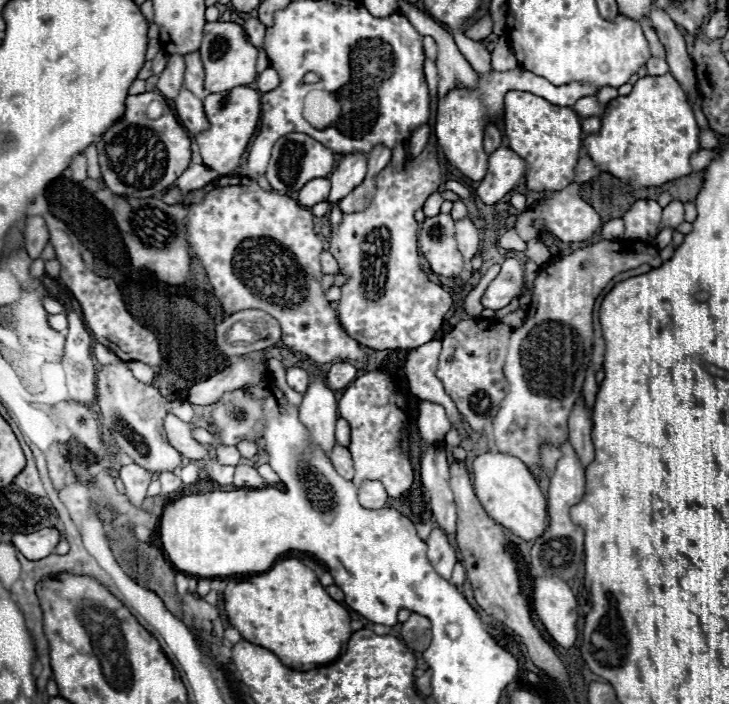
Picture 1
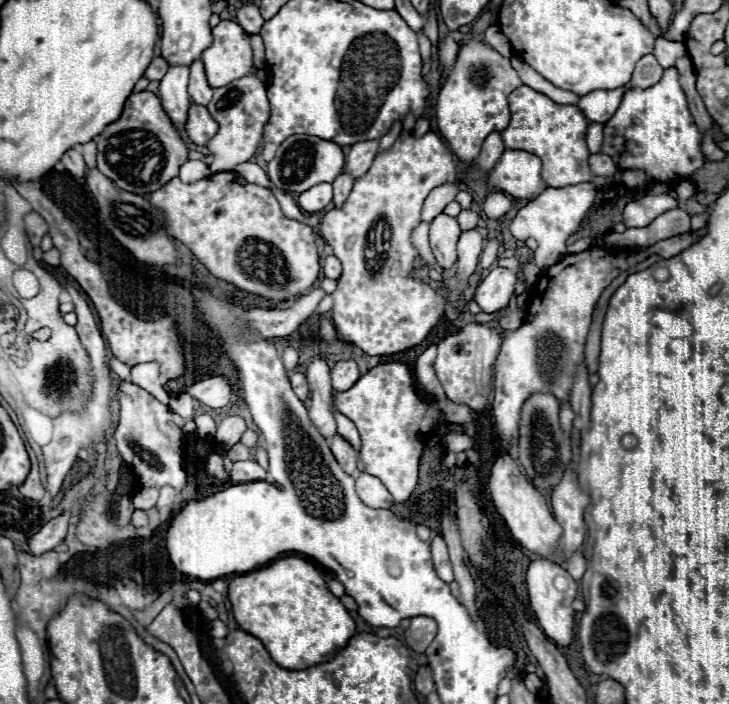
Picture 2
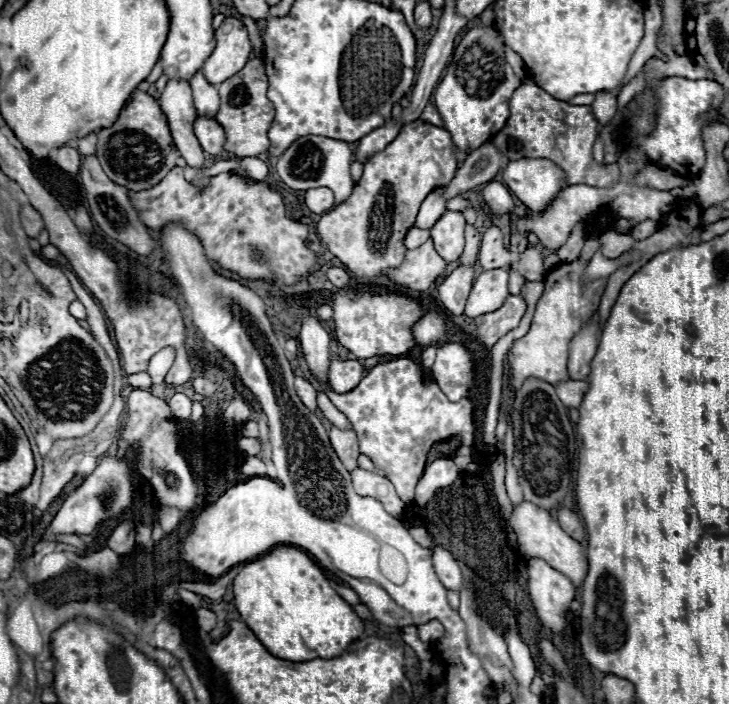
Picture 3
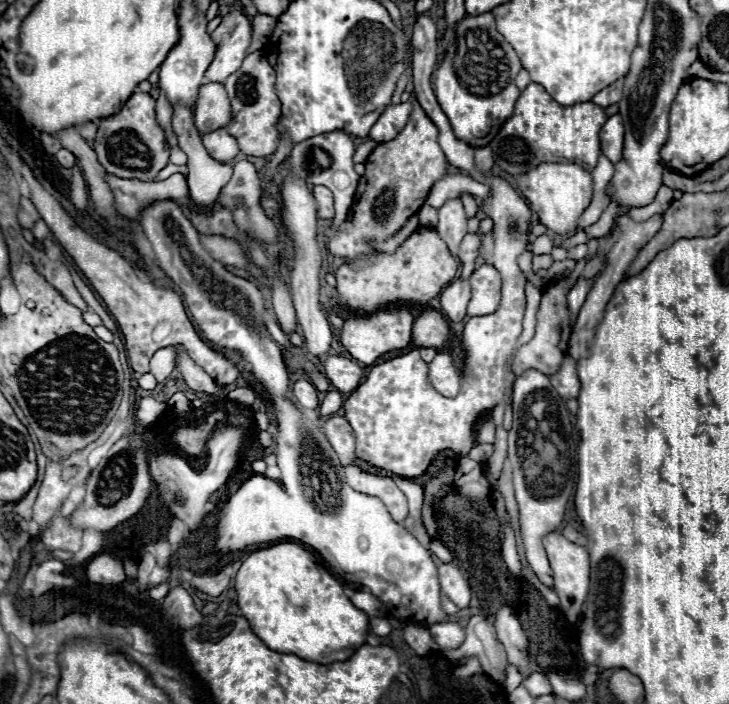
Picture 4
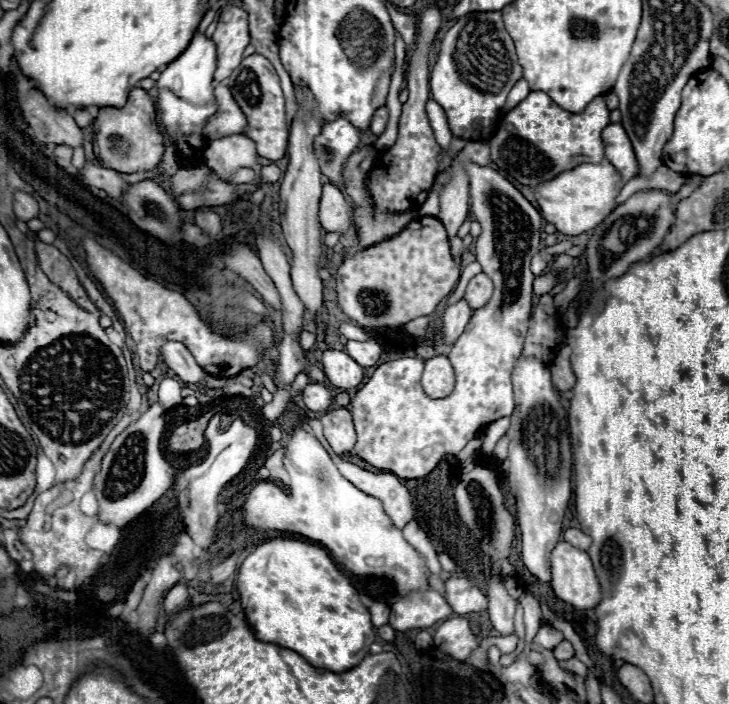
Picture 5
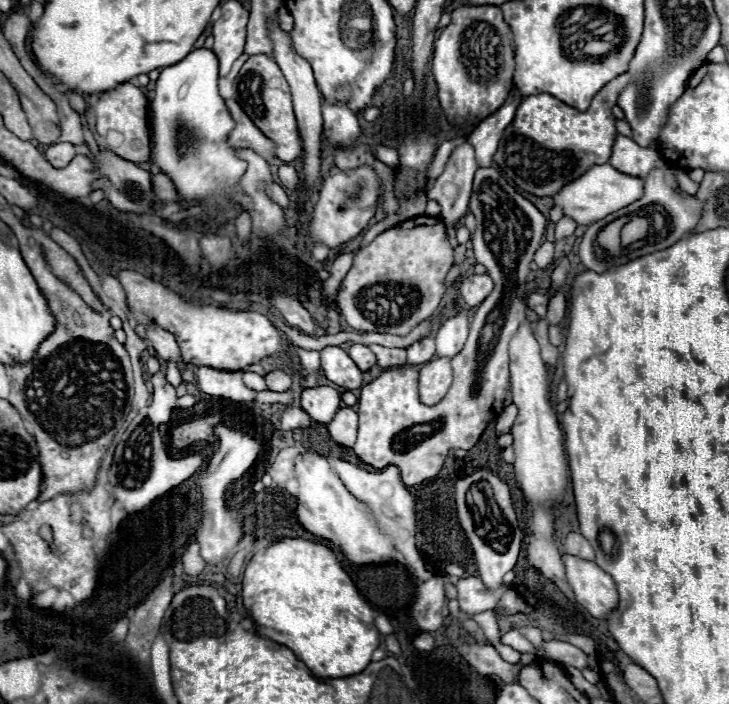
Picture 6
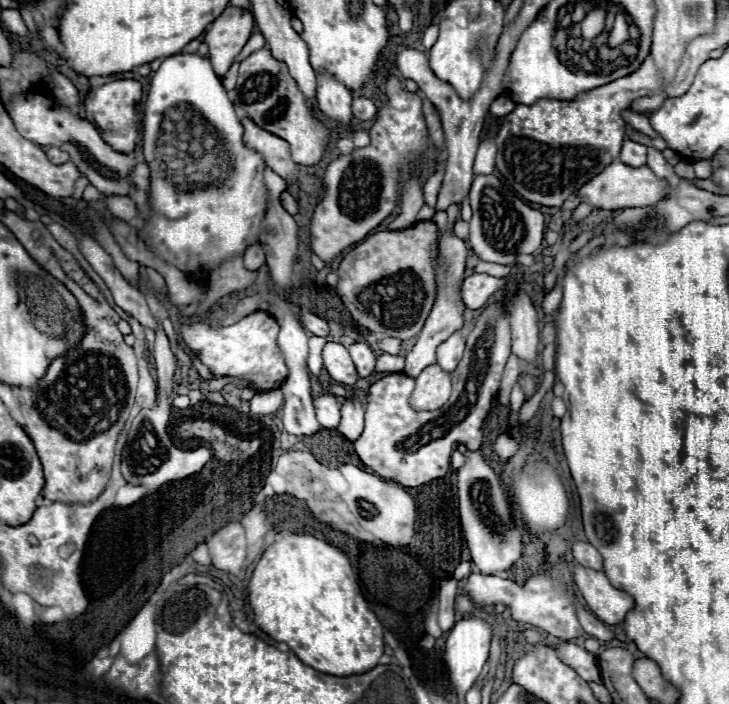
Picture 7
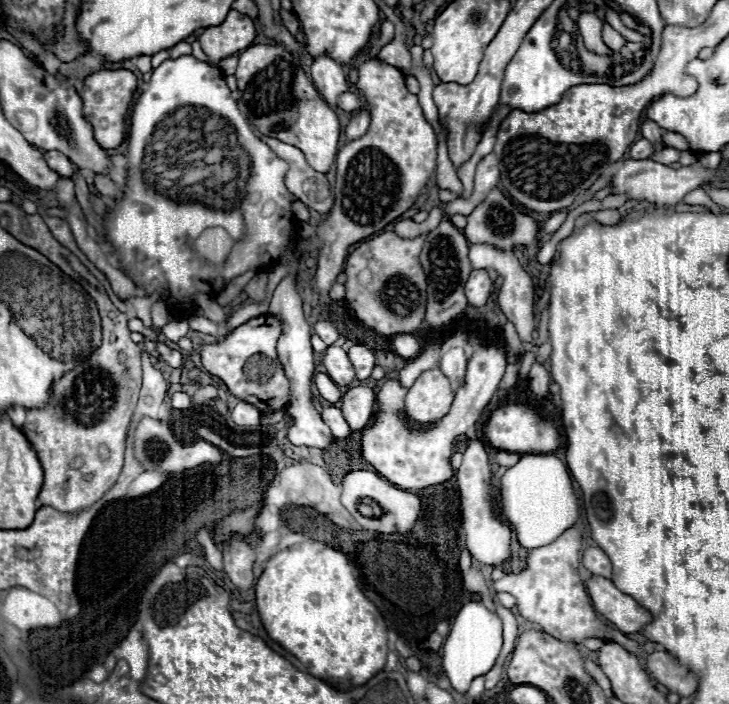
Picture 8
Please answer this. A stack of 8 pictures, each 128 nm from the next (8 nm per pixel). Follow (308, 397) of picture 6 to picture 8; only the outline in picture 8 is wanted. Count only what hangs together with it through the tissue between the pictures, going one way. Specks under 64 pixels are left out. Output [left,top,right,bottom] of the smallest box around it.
[322,406,352,438]

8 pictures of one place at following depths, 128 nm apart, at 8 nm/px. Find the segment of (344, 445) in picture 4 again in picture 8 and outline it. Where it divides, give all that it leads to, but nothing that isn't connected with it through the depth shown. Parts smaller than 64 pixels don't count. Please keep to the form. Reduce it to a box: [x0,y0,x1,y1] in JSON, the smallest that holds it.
[342,386,374,432]

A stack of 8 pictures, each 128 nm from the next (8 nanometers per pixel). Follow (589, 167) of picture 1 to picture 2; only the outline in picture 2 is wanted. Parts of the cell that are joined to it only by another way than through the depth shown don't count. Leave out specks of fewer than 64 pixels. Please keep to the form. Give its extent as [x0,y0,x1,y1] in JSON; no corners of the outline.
[588,154,618,176]

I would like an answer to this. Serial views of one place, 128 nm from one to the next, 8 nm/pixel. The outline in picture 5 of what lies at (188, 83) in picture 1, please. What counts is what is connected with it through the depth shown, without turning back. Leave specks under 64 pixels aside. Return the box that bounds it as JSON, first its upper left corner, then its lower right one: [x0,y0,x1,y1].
[204,84,246,140]

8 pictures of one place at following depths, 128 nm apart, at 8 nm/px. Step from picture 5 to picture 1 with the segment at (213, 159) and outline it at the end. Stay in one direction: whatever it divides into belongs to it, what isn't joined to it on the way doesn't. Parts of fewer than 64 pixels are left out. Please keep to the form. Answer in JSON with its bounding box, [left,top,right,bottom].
[174,88,208,134]

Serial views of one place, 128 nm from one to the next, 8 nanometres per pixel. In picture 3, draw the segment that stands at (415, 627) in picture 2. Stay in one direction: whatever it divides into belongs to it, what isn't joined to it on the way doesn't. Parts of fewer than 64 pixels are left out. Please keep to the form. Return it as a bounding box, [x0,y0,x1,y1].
[416,620,444,644]

